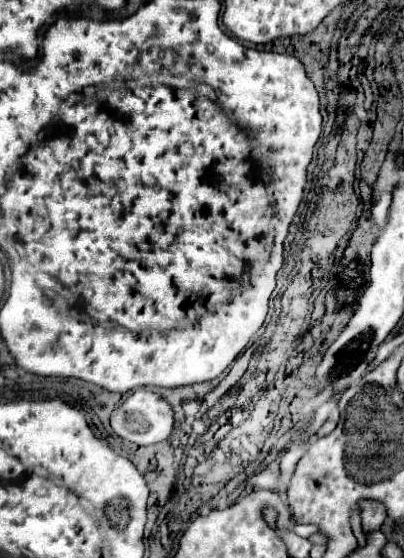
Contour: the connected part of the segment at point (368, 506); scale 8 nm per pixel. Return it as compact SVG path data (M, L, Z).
M361 499L359 509L361 509L361 517L363 517L363 529L379 529L387 517L385 505L379 501Z

